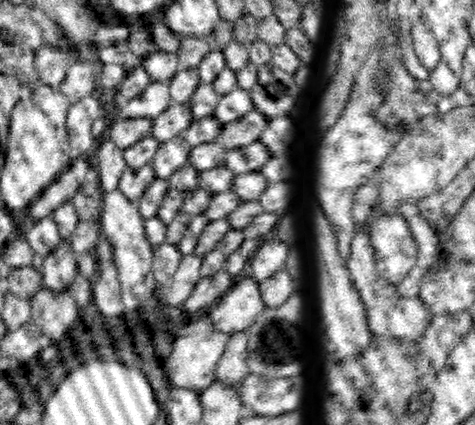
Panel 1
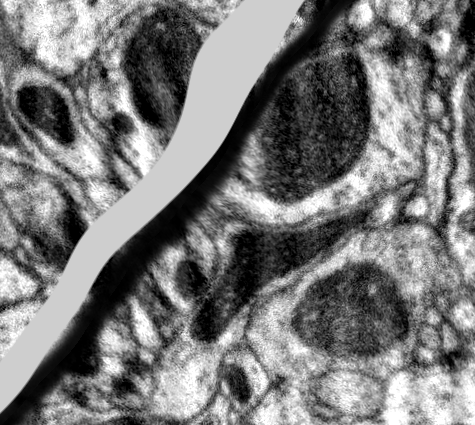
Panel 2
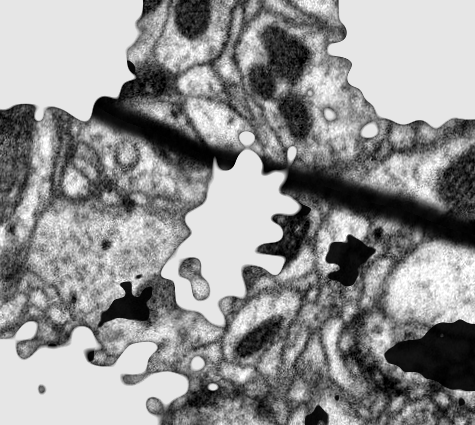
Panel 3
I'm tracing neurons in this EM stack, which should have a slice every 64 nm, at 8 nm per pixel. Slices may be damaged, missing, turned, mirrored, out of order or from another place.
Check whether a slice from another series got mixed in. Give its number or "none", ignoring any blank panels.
1

